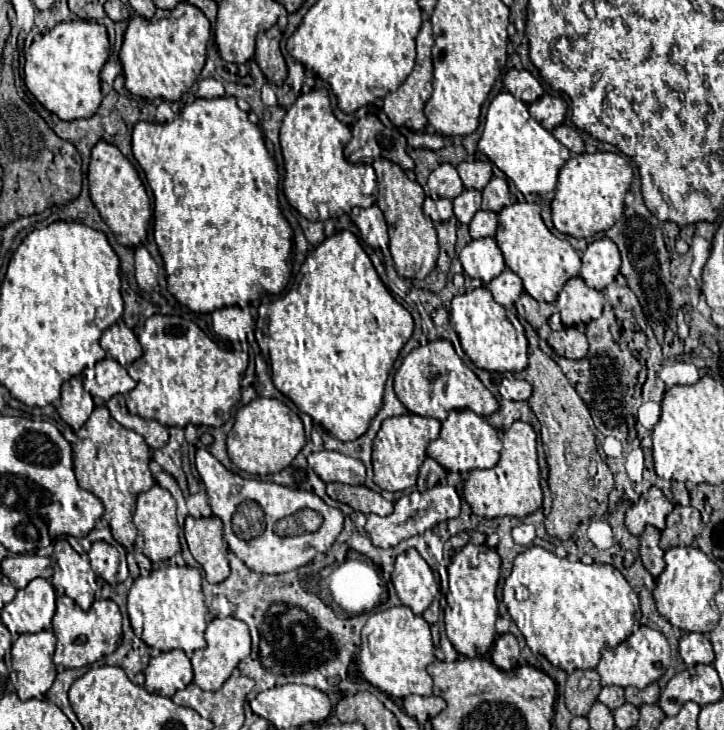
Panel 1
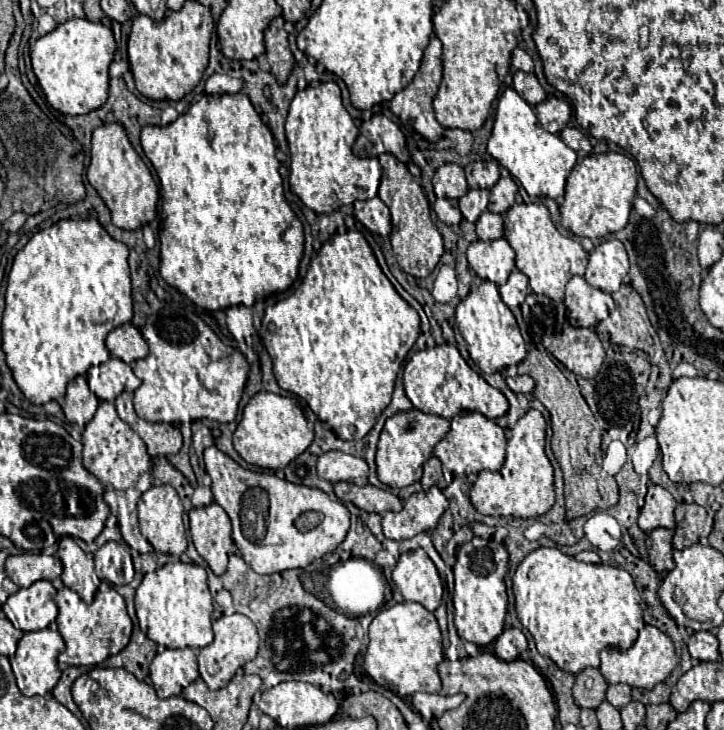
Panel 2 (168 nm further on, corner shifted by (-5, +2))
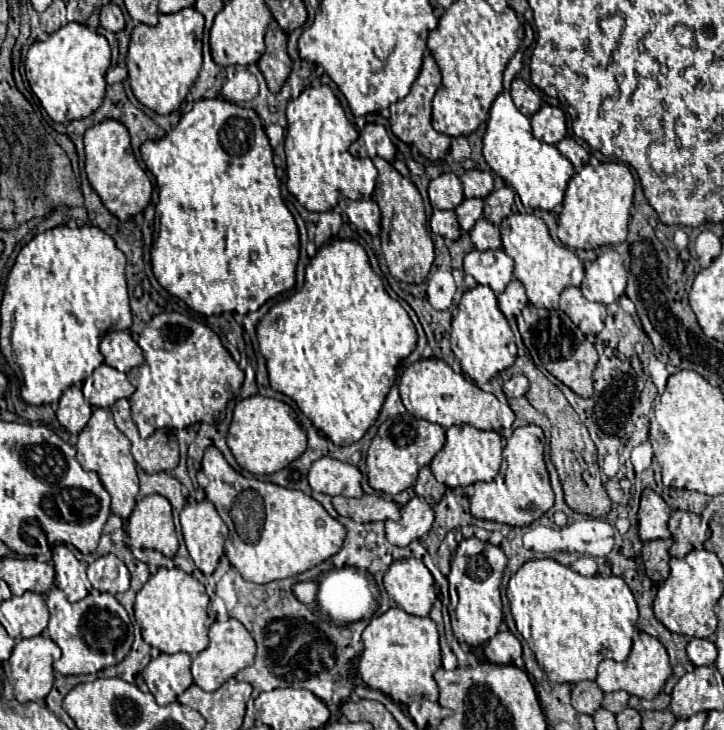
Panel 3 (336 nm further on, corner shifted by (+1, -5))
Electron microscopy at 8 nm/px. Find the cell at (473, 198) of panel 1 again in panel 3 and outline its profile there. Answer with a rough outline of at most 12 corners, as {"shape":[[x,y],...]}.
{"shape":[[465,199],[457,209],[463,231],[483,215],[483,199]]}

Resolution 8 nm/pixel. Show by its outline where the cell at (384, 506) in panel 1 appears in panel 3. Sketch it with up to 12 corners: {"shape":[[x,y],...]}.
{"shape":[[335,495],[333,507],[359,523],[397,521],[399,505],[377,495]]}

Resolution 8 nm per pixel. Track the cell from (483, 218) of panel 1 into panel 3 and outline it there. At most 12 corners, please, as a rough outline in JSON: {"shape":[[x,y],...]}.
{"shape":[[487,219],[471,229],[475,249],[501,249],[501,233]]}

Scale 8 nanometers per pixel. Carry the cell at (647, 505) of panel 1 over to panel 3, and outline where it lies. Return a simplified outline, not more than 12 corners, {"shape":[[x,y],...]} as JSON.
{"shape":[[653,489],[639,507],[641,541],[669,539],[671,507]]}

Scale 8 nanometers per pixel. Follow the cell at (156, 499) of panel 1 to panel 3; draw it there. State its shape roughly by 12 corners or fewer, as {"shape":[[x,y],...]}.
{"shape":[[163,495],[137,501],[129,541],[175,557],[179,541]]}

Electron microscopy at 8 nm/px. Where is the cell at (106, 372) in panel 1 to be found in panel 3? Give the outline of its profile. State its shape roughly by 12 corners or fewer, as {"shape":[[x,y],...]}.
{"shape":[[99,365],[82,387],[93,407],[129,399],[125,373]]}

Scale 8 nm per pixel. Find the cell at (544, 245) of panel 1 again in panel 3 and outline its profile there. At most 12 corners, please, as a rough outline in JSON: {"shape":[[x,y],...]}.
{"shape":[[509,215],[503,251],[535,307],[559,309],[583,263],[543,219]]}

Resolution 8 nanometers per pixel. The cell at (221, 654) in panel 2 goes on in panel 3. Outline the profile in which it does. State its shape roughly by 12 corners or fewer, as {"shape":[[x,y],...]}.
{"shape":[[215,621],[209,647],[193,655],[193,681],[219,689],[255,659],[237,621]]}

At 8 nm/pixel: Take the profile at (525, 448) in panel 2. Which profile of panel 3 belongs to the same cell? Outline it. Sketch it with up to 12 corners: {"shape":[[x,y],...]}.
{"shape":[[517,427],[471,515],[525,527],[553,505],[545,435]]}

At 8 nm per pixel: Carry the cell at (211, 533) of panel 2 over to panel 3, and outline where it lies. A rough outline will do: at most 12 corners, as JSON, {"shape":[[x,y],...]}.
{"shape":[[213,503],[185,505],[181,531],[197,569],[211,575],[227,525]]}

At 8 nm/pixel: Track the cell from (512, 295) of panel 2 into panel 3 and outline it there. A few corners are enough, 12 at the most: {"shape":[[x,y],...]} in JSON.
{"shape":[[513,277],[501,295],[499,309],[511,323],[529,303],[525,287]]}

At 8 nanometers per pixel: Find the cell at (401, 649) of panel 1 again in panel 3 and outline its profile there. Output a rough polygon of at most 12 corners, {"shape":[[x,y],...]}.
{"shape":[[395,607],[363,631],[359,675],[409,705],[437,701],[439,635]]}

